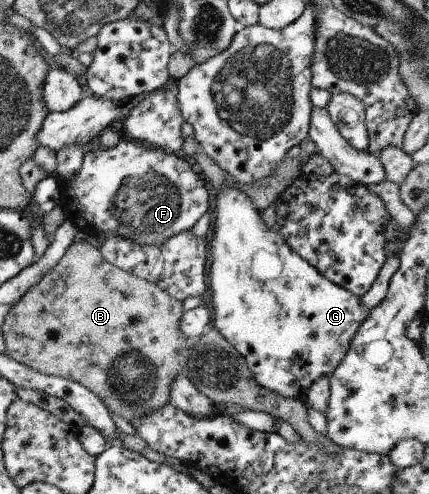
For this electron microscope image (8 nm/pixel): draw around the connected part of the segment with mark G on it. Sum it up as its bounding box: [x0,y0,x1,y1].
[210,185,369,400]

